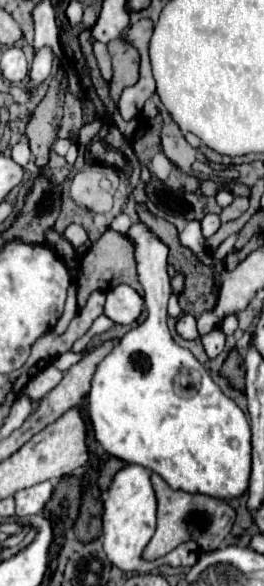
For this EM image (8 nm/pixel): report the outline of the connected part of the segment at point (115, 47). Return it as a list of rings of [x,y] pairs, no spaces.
[[[121,38],[111,40],[107,48],[113,60],[113,80],[109,84],[111,98],[119,100],[121,90],[133,86],[139,80],[139,54],[131,44],[123,42]]]

